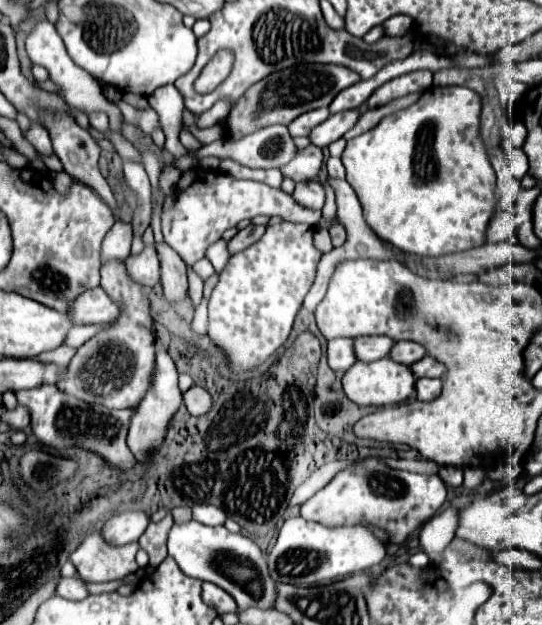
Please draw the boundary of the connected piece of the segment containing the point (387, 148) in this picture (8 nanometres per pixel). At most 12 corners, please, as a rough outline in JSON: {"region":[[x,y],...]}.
{"region":[[431,87],[347,141],[365,223],[423,257],[497,209],[481,97]]}

